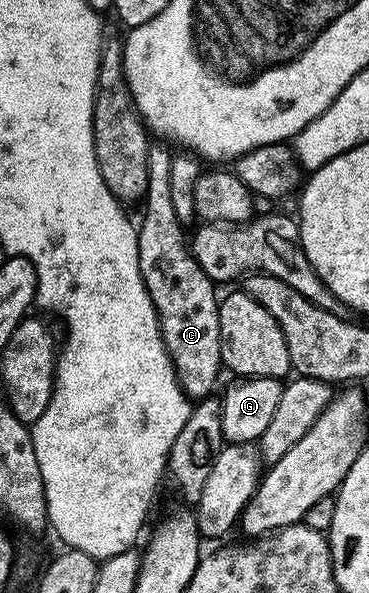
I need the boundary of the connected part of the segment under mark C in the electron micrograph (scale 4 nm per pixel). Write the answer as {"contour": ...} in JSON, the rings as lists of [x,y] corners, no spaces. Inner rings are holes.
{"contour":[[[161,141],[152,142],[148,149],[148,190],[143,198],[145,213],[139,221],[137,232],[137,246],[139,247],[139,269],[143,275],[144,285],[151,295],[152,303],[157,309],[160,319],[161,338],[165,349],[172,360],[177,380],[187,397],[192,400],[203,400],[214,392],[219,371],[222,372],[221,340],[219,339],[219,293],[216,293],[216,284],[198,265],[192,255],[186,238],[183,239],[183,225],[175,215],[172,206],[170,171],[173,162],[173,153],[170,146]]]}

